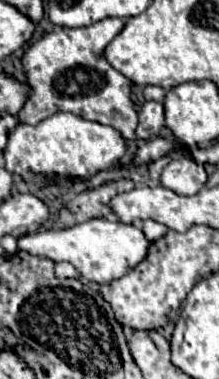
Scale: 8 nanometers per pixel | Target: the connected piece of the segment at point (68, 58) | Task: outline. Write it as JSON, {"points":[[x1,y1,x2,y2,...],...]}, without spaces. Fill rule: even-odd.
{"points":[[108,17,90,27,54,27,54,31,32,43,22,55,22,67,30,91,24,107,18,111,20,123,36,125,58,111,66,111,88,121,110,125,126,139,134,141,138,115,130,99,132,83,114,67,110,67,102,55,104,47,122,31,122,27,122,19]]}

